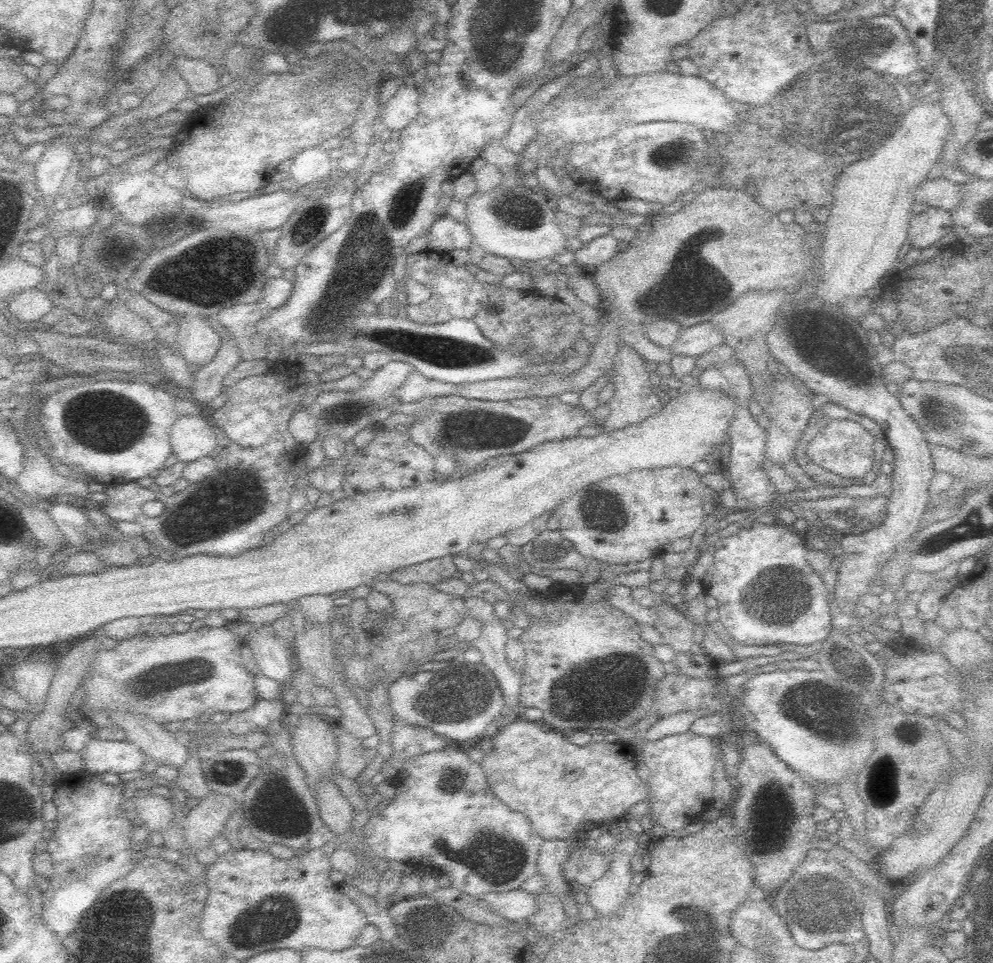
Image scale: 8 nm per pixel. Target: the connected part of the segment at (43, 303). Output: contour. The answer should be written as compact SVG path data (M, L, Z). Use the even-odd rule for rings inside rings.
M32 288L28 292L22 292L18 298L12 298L8 306L10 312L20 320L40 320L44 314L56 310L43 288Z

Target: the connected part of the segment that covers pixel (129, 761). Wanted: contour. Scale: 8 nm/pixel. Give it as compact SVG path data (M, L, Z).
M118 736L120 740L90 740L82 752L85 770L94 775L96 772L114 772L124 774L141 771L148 759L140 747L132 744L126 738Z

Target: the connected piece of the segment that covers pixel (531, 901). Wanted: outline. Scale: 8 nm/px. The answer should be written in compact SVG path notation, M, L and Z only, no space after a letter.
M521 888L507 891L484 893L482 902L496 910L506 920L528 918L536 908L537 895L530 894Z

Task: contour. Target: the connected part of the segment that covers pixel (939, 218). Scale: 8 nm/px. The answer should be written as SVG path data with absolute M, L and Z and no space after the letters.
M932 206L920 208L920 214L912 216L907 234L907 242L916 253L921 248L933 246L934 242L954 228L951 211Z

